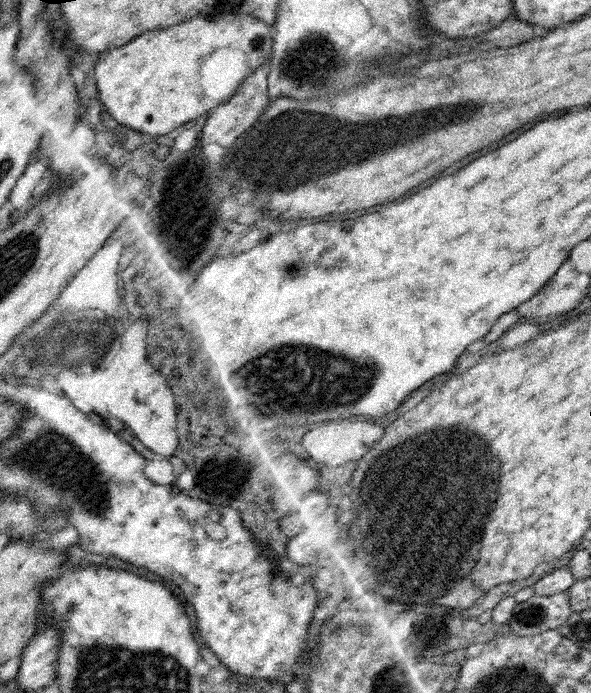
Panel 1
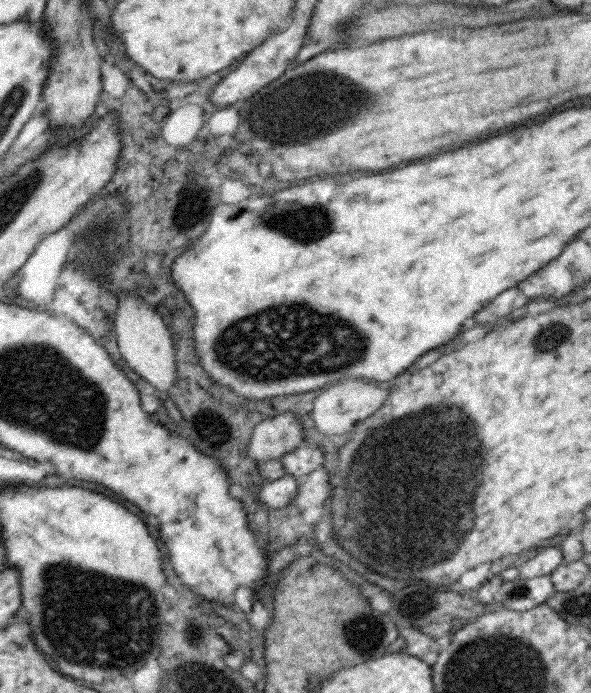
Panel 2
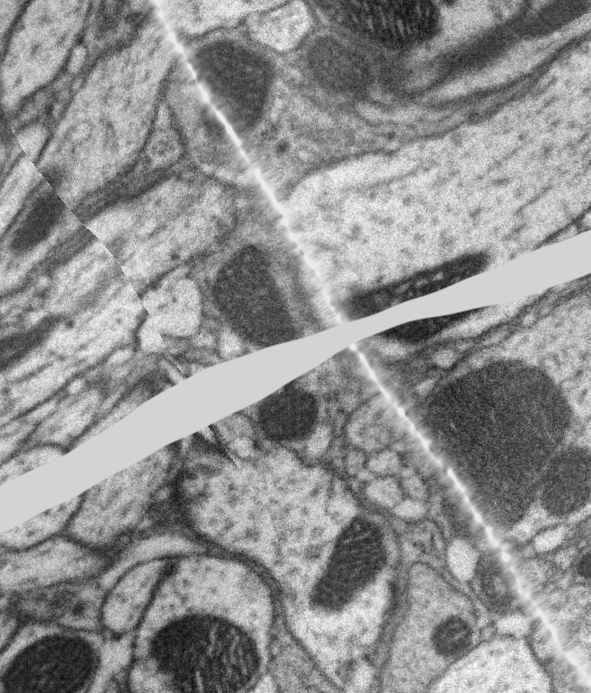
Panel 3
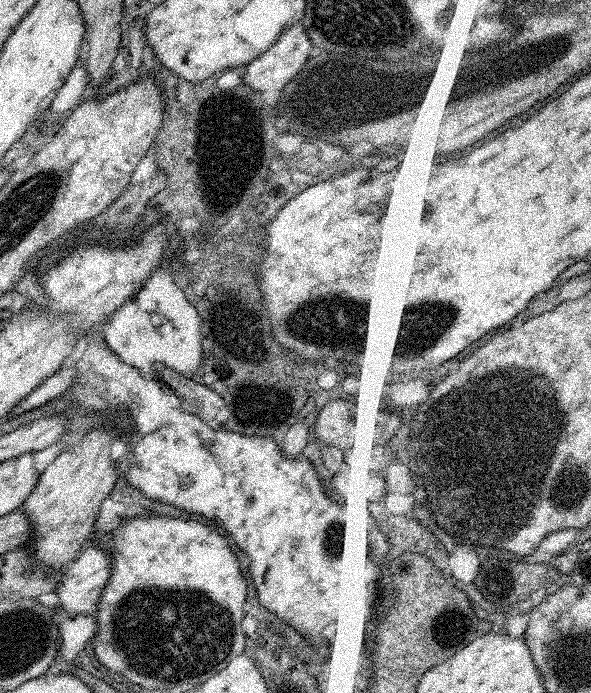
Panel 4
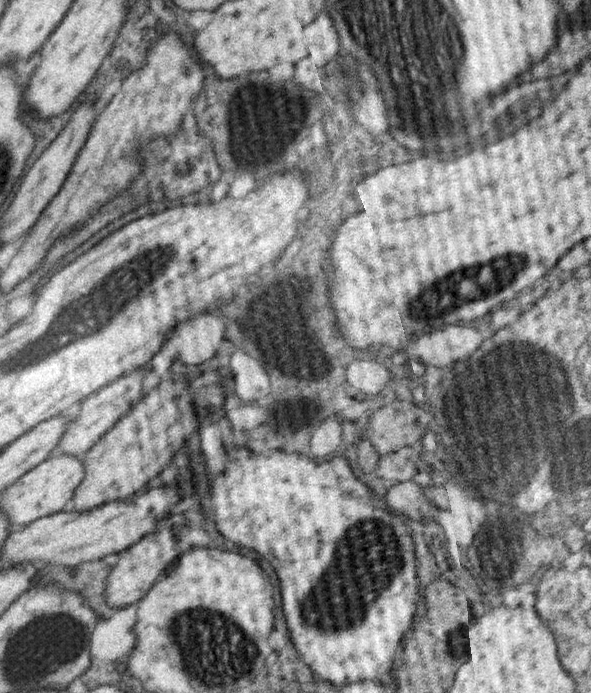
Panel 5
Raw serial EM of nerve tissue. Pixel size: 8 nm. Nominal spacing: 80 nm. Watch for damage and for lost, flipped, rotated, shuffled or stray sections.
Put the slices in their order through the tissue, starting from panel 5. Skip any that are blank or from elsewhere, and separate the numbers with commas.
5, 3, 4, 1, 2

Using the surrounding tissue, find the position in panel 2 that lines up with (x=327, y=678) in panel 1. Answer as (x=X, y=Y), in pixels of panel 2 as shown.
(x=310, y=624)

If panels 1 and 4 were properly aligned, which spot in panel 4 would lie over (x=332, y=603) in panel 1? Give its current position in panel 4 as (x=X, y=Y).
(x=376, y=542)

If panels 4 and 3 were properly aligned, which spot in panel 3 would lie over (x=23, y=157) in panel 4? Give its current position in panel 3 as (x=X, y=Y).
(x=27, y=141)

